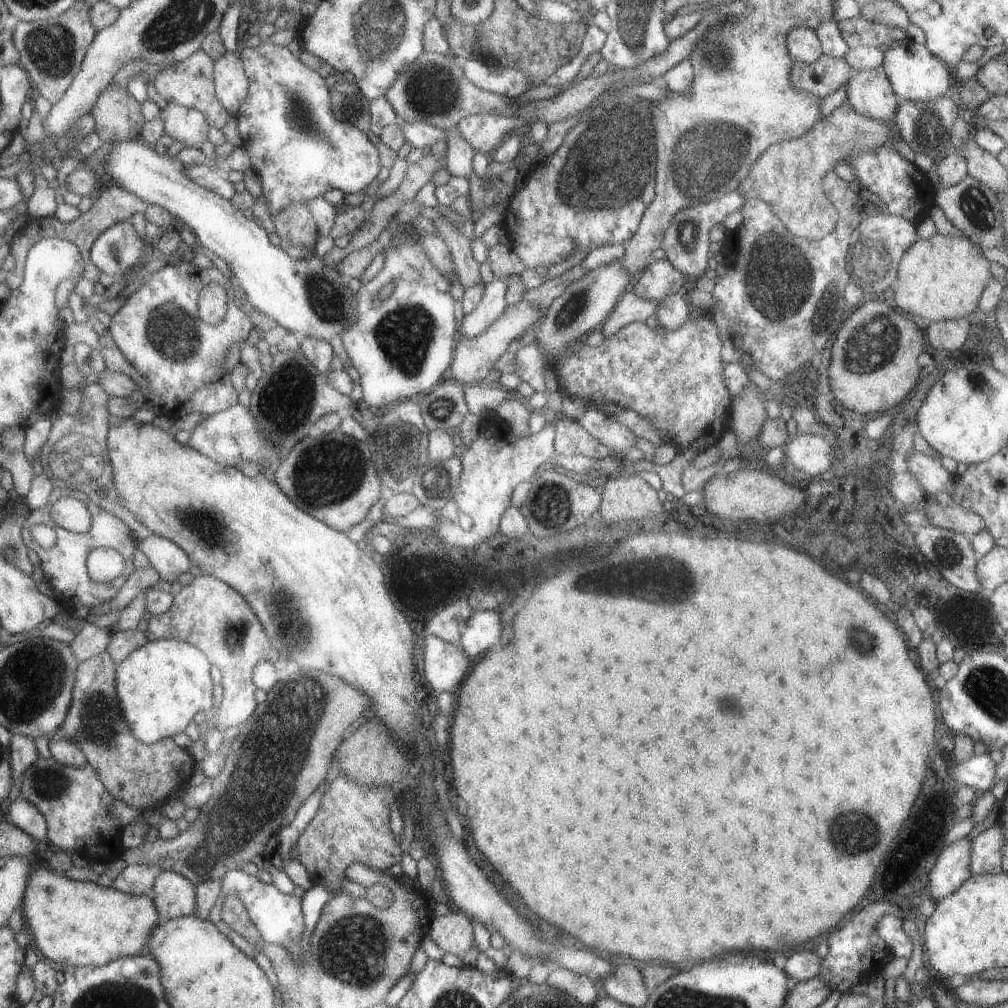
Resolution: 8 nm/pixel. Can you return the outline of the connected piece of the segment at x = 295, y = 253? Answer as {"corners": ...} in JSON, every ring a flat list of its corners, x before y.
{"corners":[[291,204,274,216,280,247,293,258,304,259,313,255,320,232,315,216,305,204]]}

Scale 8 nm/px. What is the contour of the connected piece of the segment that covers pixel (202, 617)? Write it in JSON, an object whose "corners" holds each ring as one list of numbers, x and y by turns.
{"corners":[[203,574,182,587,165,614,148,618,147,623,145,632,149,641,166,638,184,640,205,653,209,662,220,669,223,692,215,718,217,730,223,732,233,726,241,728,253,716,258,707,253,670,263,658,279,656,271,646,271,638,257,610,253,610,239,590,215,576]]}

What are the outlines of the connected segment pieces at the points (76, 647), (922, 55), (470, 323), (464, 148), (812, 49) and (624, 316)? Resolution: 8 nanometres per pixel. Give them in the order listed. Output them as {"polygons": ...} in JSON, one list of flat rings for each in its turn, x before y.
{"polygons":[[[89,623,70,642,71,650,79,665,89,658,107,651,113,631,109,627,97,627]],[[909,38,883,51,881,67,884,70,887,82,899,102,933,102,945,96,949,88,949,67,935,55,932,55,924,44,913,42]],[[492,278,491,282,485,283,485,288,483,288,483,296,480,298,477,308,472,312,472,314,467,314,460,322,460,338,475,338,477,334,481,334,483,330,487,330,497,318,499,318,500,313,504,310,504,294,505,286,507,286,507,280,509,278]],[[457,126,446,130,447,136,449,136,448,151,446,155,447,170,451,176,457,176,457,178,464,178,469,180,469,176,473,174,473,155,474,148,471,148,470,144,467,144]],[[805,27,793,28,786,34,785,48,789,58,799,64,815,62,822,55,815,31]],[[628,288,620,295,611,312,602,320,597,329,603,338,609,338,630,322,647,320,655,312,655,308,656,304,653,300,643,300,635,296]]]}

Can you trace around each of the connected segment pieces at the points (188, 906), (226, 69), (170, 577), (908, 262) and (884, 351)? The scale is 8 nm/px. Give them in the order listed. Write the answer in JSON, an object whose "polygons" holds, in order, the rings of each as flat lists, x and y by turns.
{"polygons":[[[163,871,148,894,155,902,160,918,169,922,175,918,195,915,196,884,173,871]],[[225,52,215,61,214,76,221,104,235,117,248,97,251,84,242,58,235,52]],[[153,534,139,542,138,548,169,583,195,566,179,544,163,536]],[[935,233,925,239,918,238,899,259,897,286,893,290,895,306,927,322,925,334,932,348,943,350,947,356,958,356,958,349,967,340,966,316,977,306,992,276,989,264,981,249,964,235]],[[879,297,849,309,834,334,831,356,827,369,828,385,837,402,849,410,859,414,880,414,893,408,915,390,919,383,917,356,923,352,923,338,915,324,907,322,899,314,888,307]]]}

